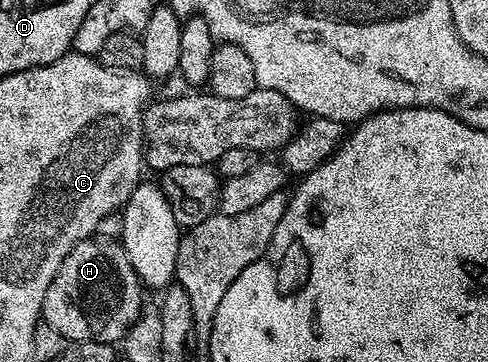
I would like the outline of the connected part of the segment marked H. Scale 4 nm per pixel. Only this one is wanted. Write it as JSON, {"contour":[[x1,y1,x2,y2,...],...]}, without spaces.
{"contour":[[97,236,84,238,70,248,50,288,46,288,42,321,72,342,116,344,138,320,146,305,144,293,145,287,134,272,134,264,130,264,130,256,126,256,119,241]]}

